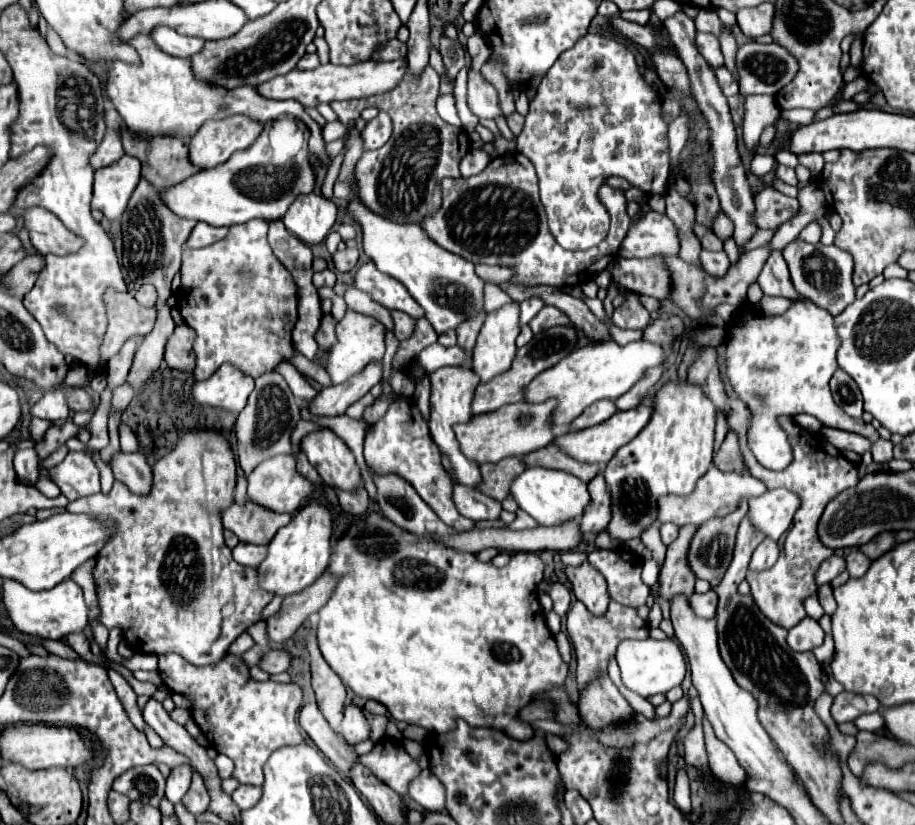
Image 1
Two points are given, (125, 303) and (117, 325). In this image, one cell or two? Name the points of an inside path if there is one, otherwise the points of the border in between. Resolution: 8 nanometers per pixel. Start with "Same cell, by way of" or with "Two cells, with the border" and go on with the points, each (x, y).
Same cell, by way of (125, 315)

